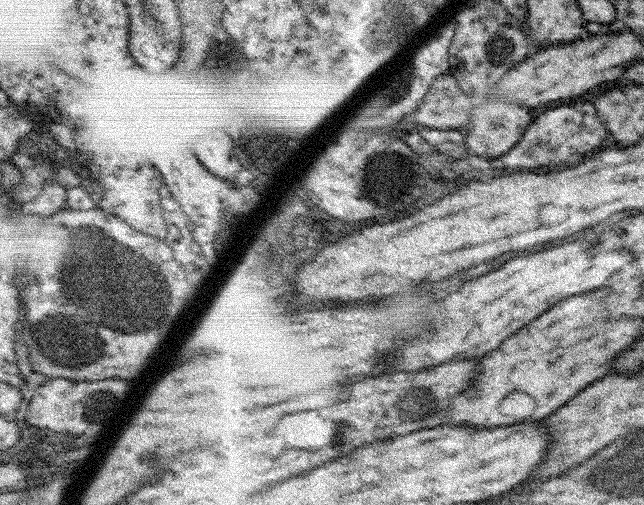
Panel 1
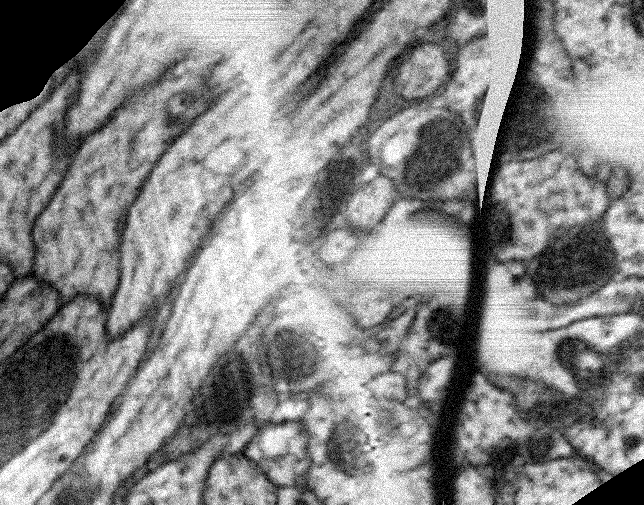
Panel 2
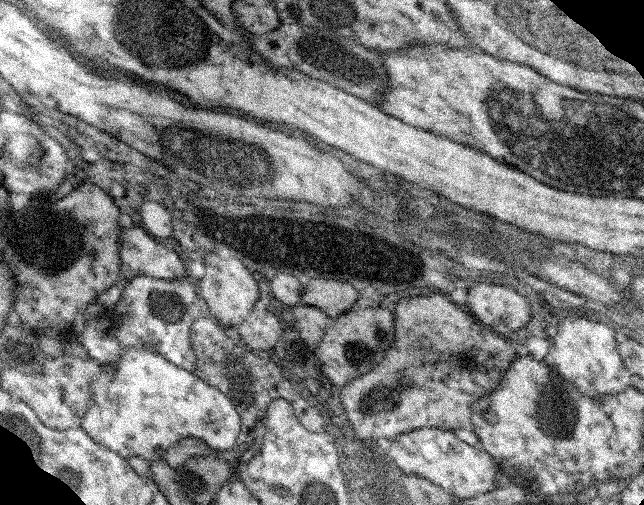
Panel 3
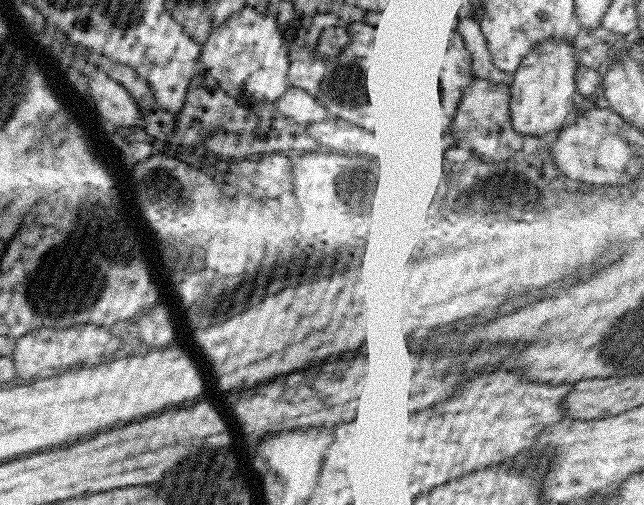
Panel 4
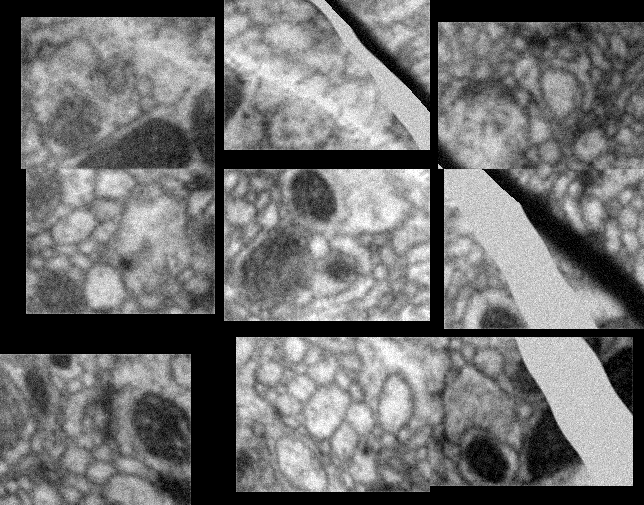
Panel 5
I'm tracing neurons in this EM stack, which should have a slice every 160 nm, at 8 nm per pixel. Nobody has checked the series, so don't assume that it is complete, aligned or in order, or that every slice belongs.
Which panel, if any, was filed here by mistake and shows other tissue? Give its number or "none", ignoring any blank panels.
5

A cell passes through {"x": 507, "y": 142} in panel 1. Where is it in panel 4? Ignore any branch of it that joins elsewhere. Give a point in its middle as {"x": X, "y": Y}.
{"x": 541, "y": 92}

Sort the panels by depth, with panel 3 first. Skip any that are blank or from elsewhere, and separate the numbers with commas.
3, 4, 2, 1

